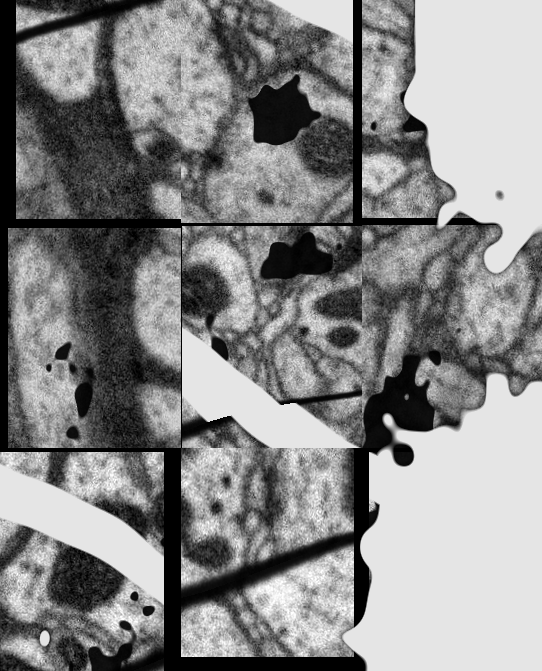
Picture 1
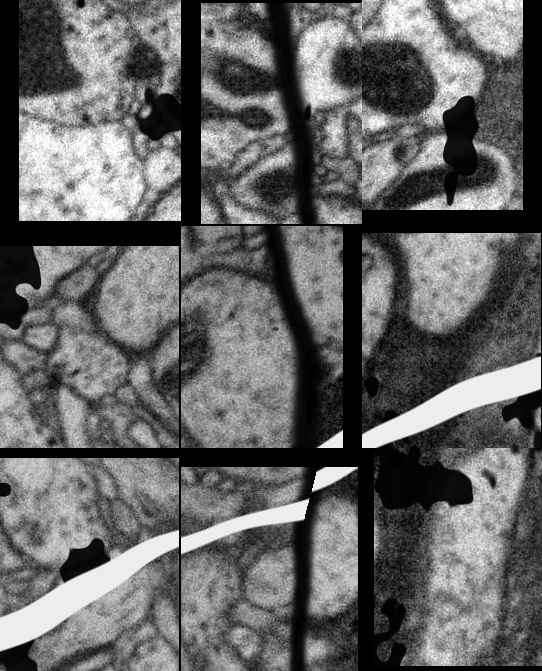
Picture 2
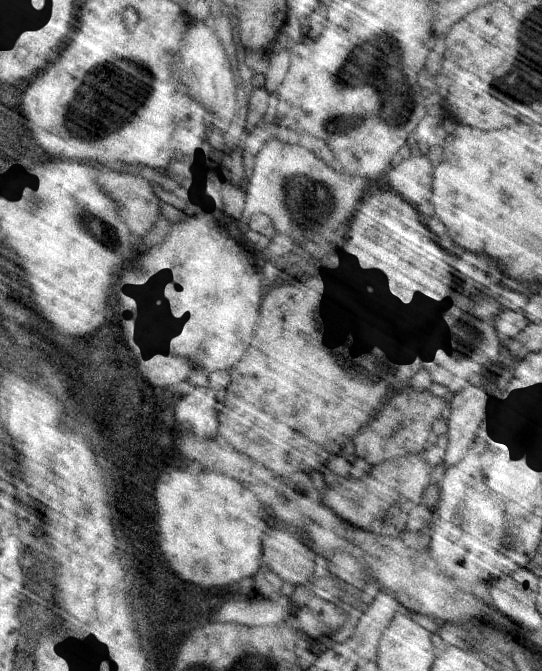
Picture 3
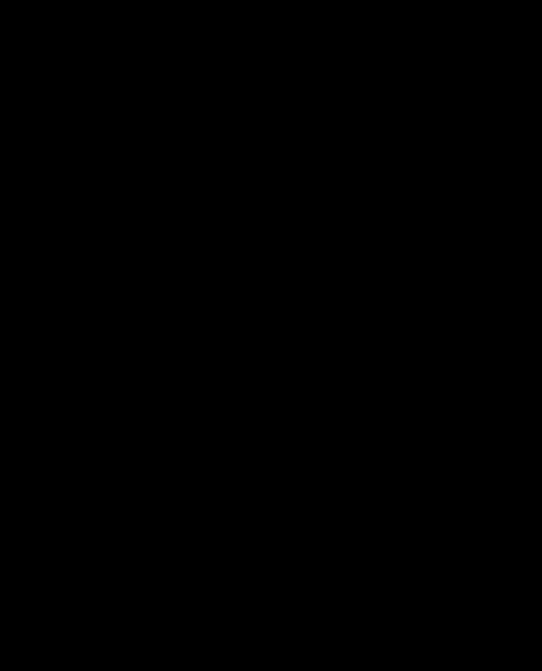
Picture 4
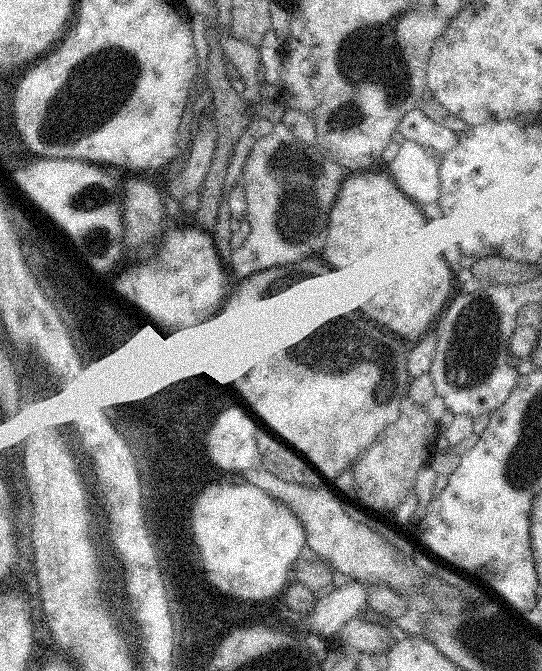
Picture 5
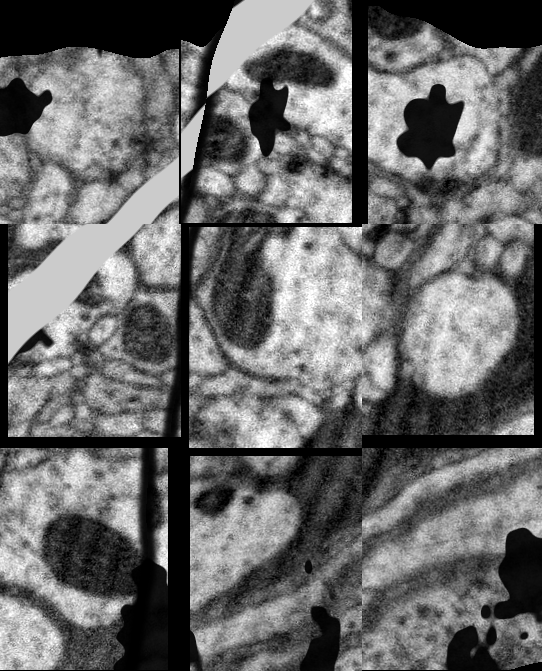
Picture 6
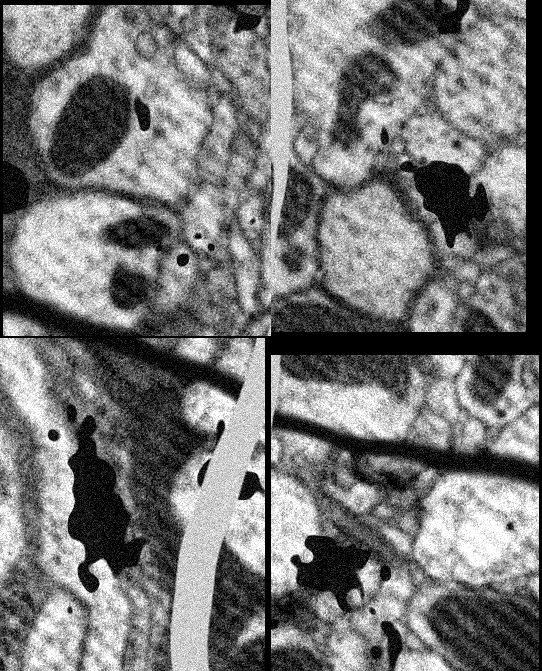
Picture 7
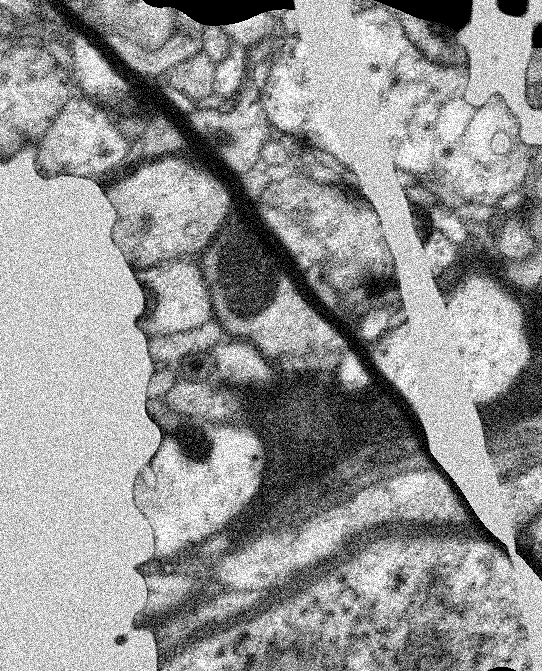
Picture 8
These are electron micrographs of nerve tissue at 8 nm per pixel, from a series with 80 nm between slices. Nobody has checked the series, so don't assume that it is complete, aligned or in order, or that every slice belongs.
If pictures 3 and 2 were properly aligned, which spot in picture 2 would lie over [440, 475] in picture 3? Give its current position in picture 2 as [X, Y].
[106, 471]

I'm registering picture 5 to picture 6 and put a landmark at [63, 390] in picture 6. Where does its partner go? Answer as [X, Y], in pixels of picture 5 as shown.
[251, 71]

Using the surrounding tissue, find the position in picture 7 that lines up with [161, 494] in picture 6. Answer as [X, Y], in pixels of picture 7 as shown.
[122, 250]

